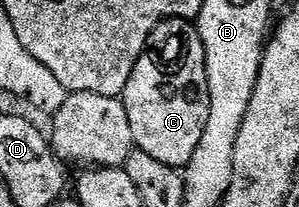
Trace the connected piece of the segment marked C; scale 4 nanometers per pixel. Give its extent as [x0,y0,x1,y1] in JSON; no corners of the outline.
[122,17,210,170]

